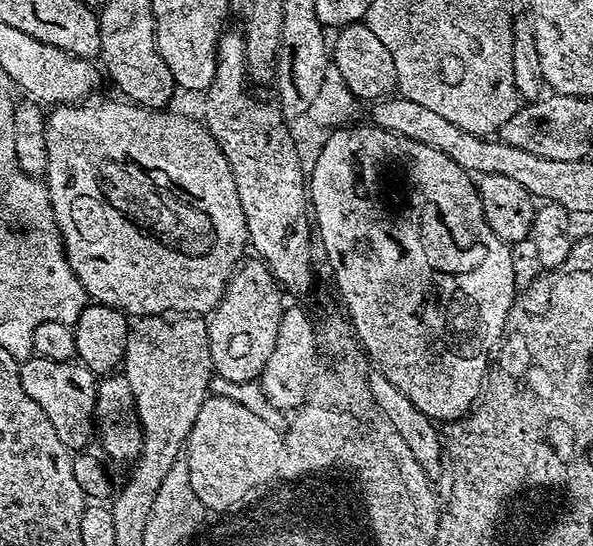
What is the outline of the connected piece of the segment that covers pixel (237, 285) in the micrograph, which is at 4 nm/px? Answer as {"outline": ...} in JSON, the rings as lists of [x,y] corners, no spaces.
{"outline":[[[243,262],[231,276],[225,294],[206,324],[214,375],[229,383],[253,383],[261,376],[268,357],[272,357],[282,324],[284,292],[265,263],[253,262]]]}

